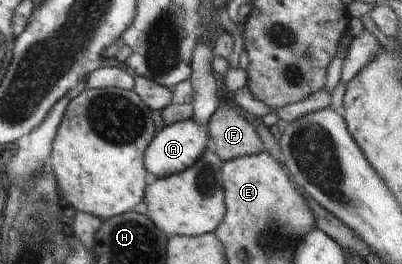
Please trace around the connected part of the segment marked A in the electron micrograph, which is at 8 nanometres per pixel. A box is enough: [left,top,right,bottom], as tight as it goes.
[144,119,210,180]

